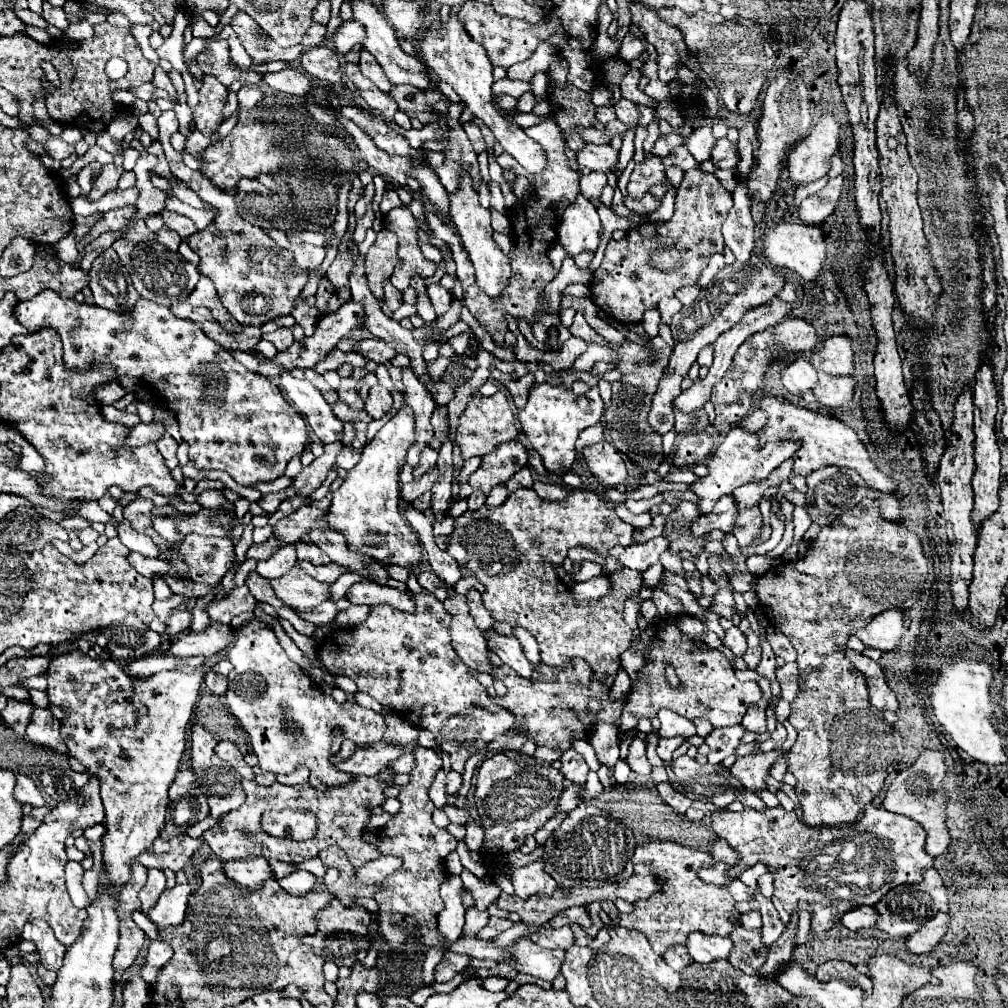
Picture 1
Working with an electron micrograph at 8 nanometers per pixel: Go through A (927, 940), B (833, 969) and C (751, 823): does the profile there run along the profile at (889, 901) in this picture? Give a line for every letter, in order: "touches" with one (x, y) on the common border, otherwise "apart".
A: touches (925, 922)
B: apart
C: touches (903, 884)

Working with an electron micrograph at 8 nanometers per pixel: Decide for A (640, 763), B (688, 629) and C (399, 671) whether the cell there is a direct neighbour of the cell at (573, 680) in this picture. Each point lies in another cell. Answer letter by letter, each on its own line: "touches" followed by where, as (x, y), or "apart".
A: apart
B: touches (621, 711)
C: touches (505, 709)

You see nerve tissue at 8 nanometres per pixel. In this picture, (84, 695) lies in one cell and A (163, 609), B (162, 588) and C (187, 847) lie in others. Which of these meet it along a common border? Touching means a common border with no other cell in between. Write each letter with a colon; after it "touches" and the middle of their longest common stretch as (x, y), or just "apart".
A: apart
B: apart
C: touches (147, 848)

